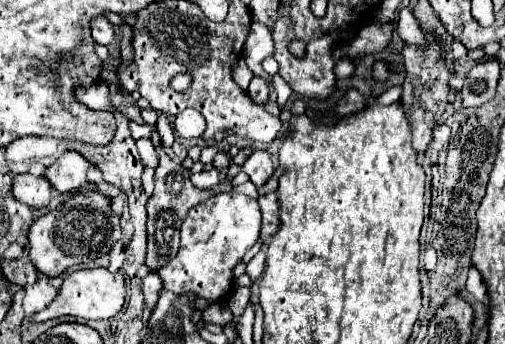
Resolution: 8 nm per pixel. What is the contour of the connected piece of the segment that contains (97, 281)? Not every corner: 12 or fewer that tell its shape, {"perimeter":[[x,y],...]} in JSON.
{"perimeter":[[120,271],[66,275],[58,297],[30,321],[110,319],[122,309]]}

